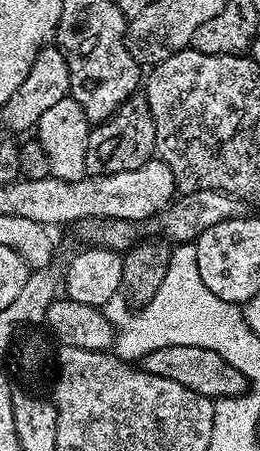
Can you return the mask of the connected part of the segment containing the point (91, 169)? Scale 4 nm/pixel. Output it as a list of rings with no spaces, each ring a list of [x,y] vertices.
[[[144,94],[127,97],[122,104],[105,120],[90,127],[87,138],[86,173],[90,176],[119,174],[123,170],[139,170],[143,162],[155,156],[155,122],[147,106]]]

